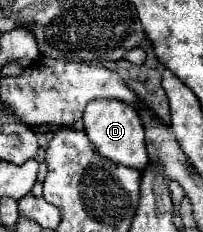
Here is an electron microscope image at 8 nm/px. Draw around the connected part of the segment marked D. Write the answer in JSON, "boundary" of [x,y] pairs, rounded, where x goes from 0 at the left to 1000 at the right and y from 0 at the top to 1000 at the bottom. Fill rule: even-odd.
{"boundary":[[[488,431],[488,440],[438,440],[409,491],[409,534],[419,534],[419,578],[478,638],[478,655],[517,681],[537,681],[567,707],[606,707],[635,724],[704,733],[734,698],[724,647],[714,647],[714,560],[704,526],[685,526],[685,483],[586,431]]]}

